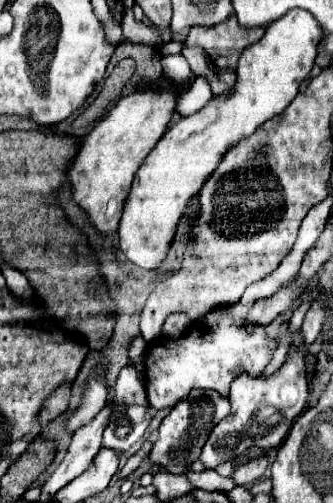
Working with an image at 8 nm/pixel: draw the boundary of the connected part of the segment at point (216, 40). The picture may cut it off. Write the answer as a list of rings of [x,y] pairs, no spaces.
[[[230,16],[212,28],[194,26],[188,34],[186,46],[200,46],[216,66],[234,70],[244,48],[258,42],[262,36],[264,28],[242,28],[236,22],[236,16]]]

